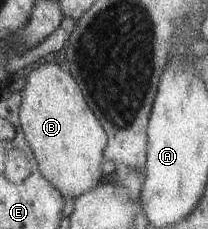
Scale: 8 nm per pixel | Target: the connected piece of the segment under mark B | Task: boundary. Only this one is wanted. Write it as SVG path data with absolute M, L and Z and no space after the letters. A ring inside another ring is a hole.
M55 62L41 64L37 69L31 70L25 79L25 86L20 91L18 120L25 141L36 159L38 172L63 198L76 198L98 185L102 176L101 159L103 160L102 151L106 144L105 130L85 105L86 101L72 75L61 70Z

